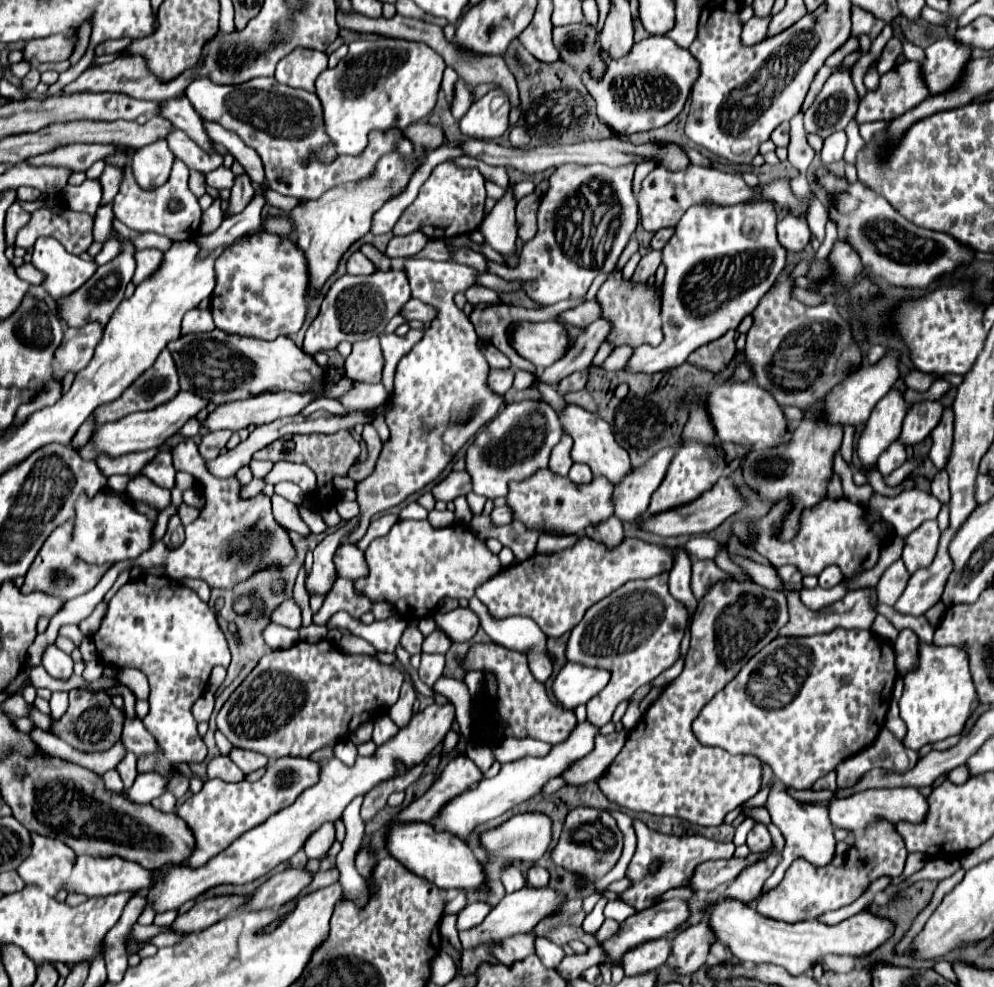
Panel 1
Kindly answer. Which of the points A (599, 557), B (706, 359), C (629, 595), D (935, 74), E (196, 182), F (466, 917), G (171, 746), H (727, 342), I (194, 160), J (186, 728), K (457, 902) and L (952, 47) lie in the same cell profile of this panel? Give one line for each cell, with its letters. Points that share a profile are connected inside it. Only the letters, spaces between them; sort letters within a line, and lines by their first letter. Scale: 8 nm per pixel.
A
B H
C
D L
E
F
G J
I
K

